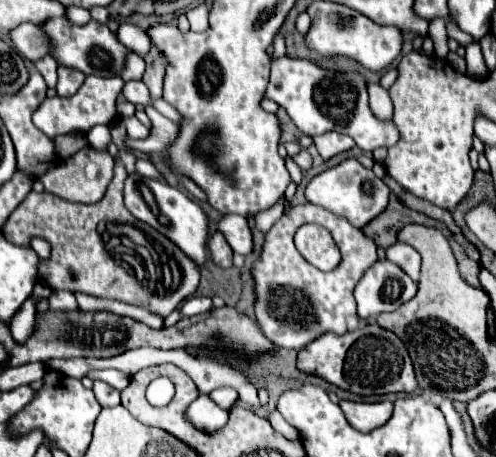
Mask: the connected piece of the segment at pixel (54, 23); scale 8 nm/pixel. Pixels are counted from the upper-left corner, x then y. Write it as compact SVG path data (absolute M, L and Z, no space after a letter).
M54 17L48 19L46 23L40 25L40 29L48 35L50 39L50 55L64 67L72 67L82 71L84 75L100 75L100 77L114 77L120 73L120 67L124 63L124 57L128 49L114 37L114 33L98 23L98 21L88 21L86 25L74 25L64 17Z

